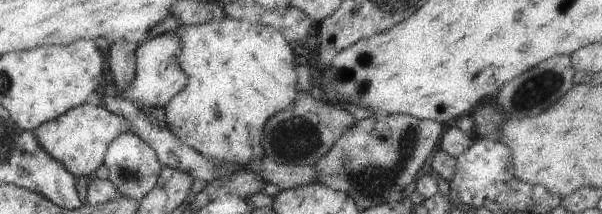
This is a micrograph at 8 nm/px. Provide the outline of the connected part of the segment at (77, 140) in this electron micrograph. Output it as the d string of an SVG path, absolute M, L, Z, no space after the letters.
M84 103L69 109L52 121L36 127L33 133L40 143L40 147L58 163L66 167L75 177L88 177L94 175L96 170L104 163L106 151L110 143L122 135L130 132L128 121L124 117L108 111L102 105Z

